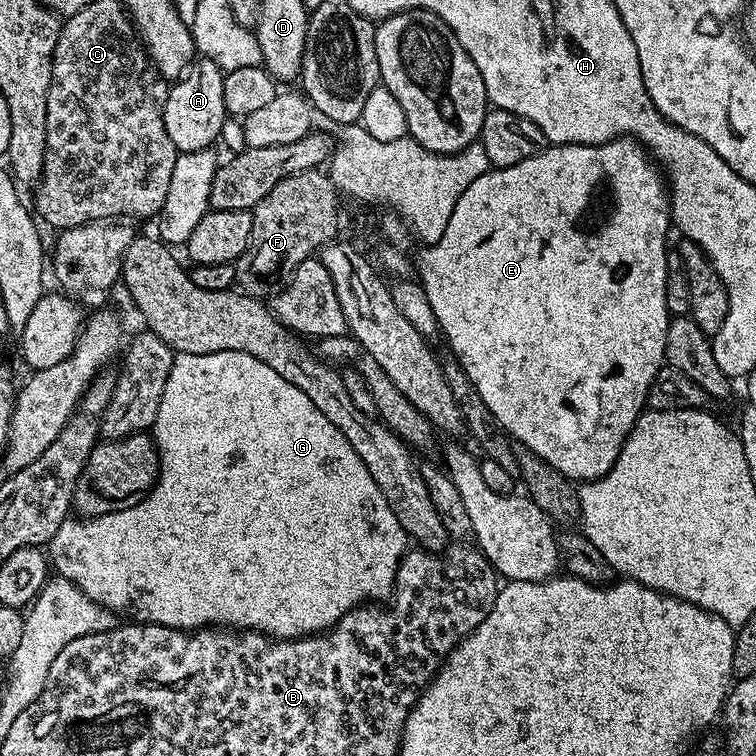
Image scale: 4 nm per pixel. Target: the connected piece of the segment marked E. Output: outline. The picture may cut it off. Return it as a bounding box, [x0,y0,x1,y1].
[418,138,670,482]

